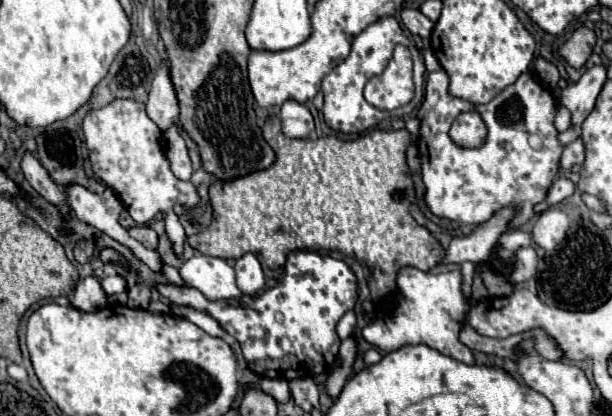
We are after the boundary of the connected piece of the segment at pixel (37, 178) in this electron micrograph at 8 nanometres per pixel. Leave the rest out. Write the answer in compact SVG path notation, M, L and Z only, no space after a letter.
M25 150L23 160L21 160L21 170L23 170L27 182L29 182L45 200L57 204L63 214L69 212L69 204L65 202L63 188L57 186L57 184L51 180L49 172L47 172L47 170L43 168L43 164L33 156L33 152Z

